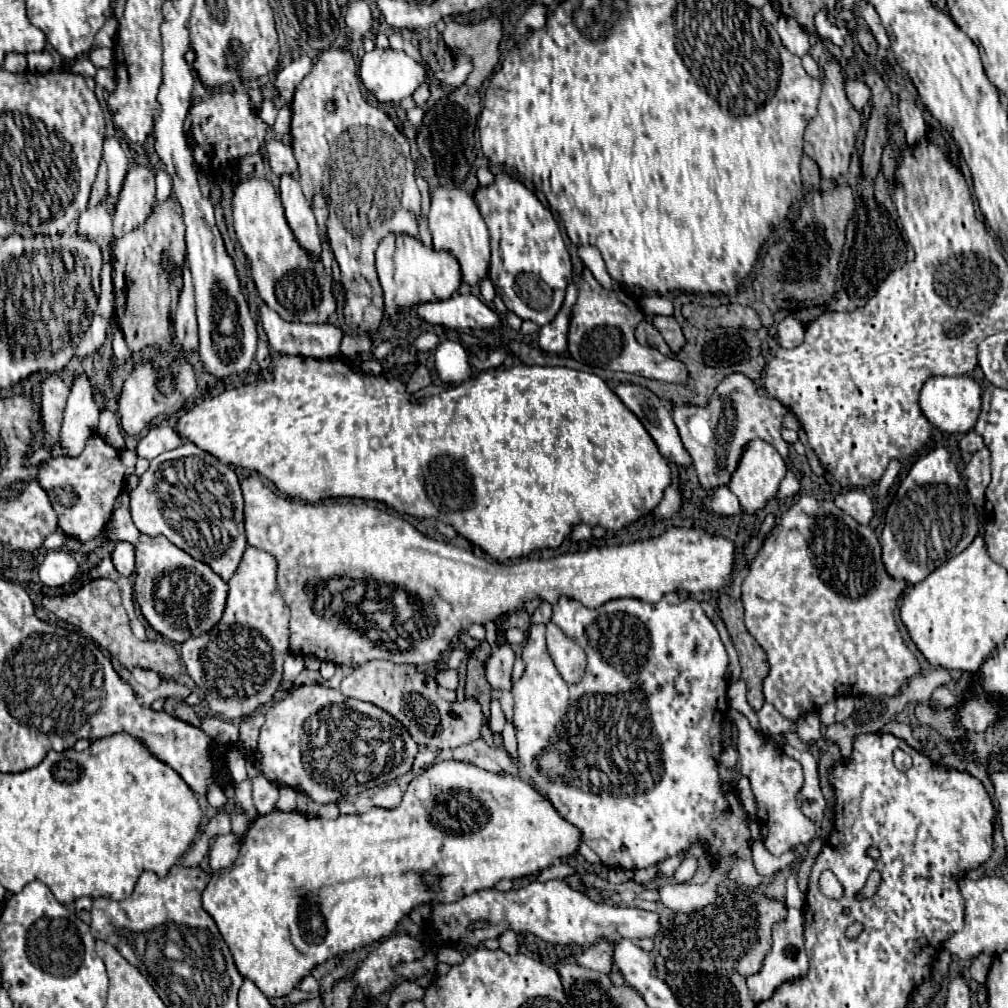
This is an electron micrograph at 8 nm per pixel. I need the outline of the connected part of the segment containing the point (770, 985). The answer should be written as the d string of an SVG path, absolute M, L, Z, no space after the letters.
M789 908L787 920L775 924L773 930L773 948L771 954L767 954L767 962L763 962L763 970L759 974L753 974L751 978L747 978L747 986L749 990L753 990L755 1002L763 1002L769 1000L783 982L793 982L793 980L801 980L807 976L809 972L809 958L805 954L805 944L803 944L803 910L801 908Z

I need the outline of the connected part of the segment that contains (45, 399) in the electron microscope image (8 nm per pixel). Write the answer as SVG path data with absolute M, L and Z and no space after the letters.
M51 376L43 382L43 396L41 396L41 416L47 430L47 444L55 444L59 434L59 426L63 420L63 406L67 400L69 388L63 384L59 376Z

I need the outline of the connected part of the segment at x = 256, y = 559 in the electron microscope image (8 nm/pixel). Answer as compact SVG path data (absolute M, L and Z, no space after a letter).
M249 546L243 554L237 572L227 584L229 594L221 620L207 634L183 642L181 658L197 690L205 694L211 712L227 722L237 722L241 718L253 716L267 702L273 702L273 694L277 692L283 680L283 662L289 656L289 610L281 592L277 590L275 558L271 558L271 554L263 550L255 550Z

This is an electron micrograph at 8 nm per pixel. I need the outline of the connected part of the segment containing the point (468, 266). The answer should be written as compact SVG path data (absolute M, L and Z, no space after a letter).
M437 186L431 192L429 230L433 236L433 248L455 254L455 258L459 258L459 264L463 266L463 282L477 286L477 280L483 278L489 270L489 232L473 196L465 188Z

